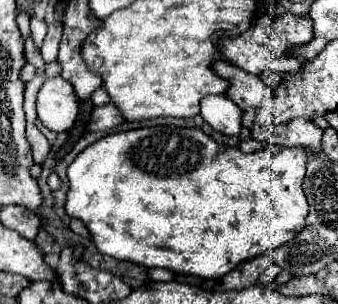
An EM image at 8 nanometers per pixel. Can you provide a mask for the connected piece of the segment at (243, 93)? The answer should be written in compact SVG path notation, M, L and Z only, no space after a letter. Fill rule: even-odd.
M214 60L214 74L228 80L230 88L226 90L226 96L236 102L242 110L258 108L264 100L270 100L272 90L262 82L260 76L248 74L240 70L238 66L226 62L226 60Z

